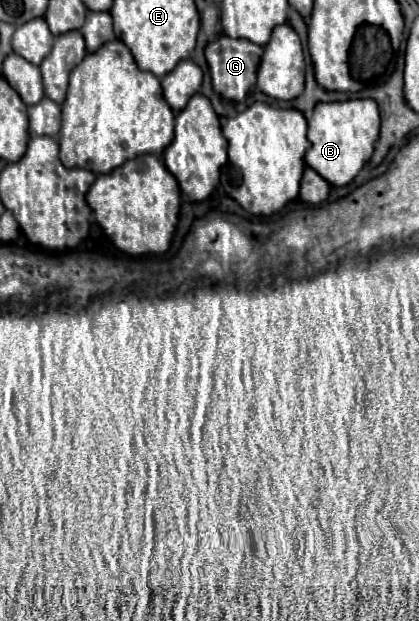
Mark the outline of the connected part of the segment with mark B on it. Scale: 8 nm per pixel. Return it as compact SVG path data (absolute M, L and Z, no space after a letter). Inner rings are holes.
M352 99L352 101L342 101L342 103L318 103L314 107L312 119L308 121L310 147L306 149L304 161L310 169L314 169L330 185L338 185L338 187L348 185L360 173L360 169L370 161L374 143L378 139L378 131L380 131L380 115L378 115L378 107L372 99Z

